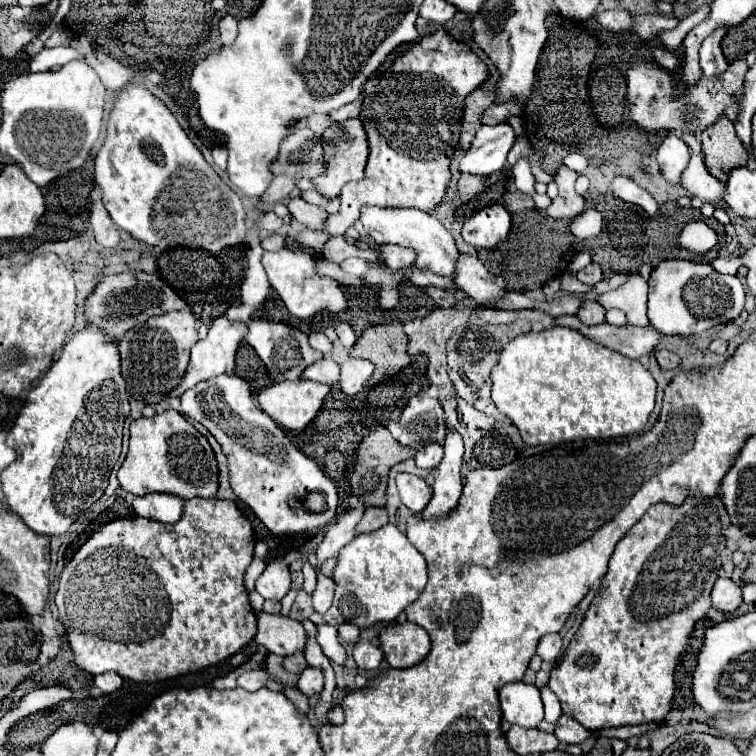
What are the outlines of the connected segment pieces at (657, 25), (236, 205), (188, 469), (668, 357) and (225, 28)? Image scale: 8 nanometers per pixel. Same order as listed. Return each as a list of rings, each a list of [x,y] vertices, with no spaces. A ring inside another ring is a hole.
[[[659,13],[641,15],[641,17],[635,17],[635,21],[637,21],[635,31],[645,41],[657,37],[659,31],[663,31],[663,29],[675,29],[679,25],[679,19],[675,19],[675,17],[663,17]]]
[[[129,83],[115,101],[105,143],[95,157],[95,181],[103,189],[103,205],[115,225],[145,245],[183,245],[219,253],[223,247],[245,241],[245,211],[241,197],[211,169],[173,113],[139,83]]]
[[[167,409],[149,419],[139,417],[129,425],[129,451],[117,471],[117,479],[133,495],[169,493],[181,499],[211,499],[219,489],[219,469],[211,445],[175,409]]]
[[[657,351],[657,363],[661,365],[661,369],[667,369],[667,367],[681,367],[681,359],[679,355],[671,353],[671,351]]]
[[[227,15],[221,19],[219,23],[219,31],[221,31],[221,41],[223,45],[233,45],[235,37],[237,37],[237,19]]]

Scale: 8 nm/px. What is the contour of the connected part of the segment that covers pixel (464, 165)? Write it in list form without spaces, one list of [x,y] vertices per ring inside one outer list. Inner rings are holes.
[[[509,123],[483,125],[465,157],[459,161],[461,173],[491,175],[507,165],[507,153],[511,151],[517,135]]]

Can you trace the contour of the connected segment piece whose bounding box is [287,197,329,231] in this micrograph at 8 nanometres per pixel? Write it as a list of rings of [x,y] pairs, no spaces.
[[[291,197],[289,203],[287,203],[287,209],[291,211],[291,215],[301,225],[305,225],[305,227],[309,227],[313,231],[319,231],[325,225],[327,217],[329,217],[329,213],[325,209],[321,209],[317,205],[309,205],[301,197]]]

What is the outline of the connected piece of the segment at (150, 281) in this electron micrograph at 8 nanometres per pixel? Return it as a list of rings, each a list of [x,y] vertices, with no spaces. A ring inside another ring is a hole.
[[[123,271],[115,275],[97,275],[95,289],[85,301],[85,321],[87,325],[101,329],[103,335],[109,335],[117,343],[125,335],[125,331],[141,325],[147,317],[155,313],[177,311],[183,307],[183,299],[179,299],[173,289],[157,275],[149,275],[143,271]]]

